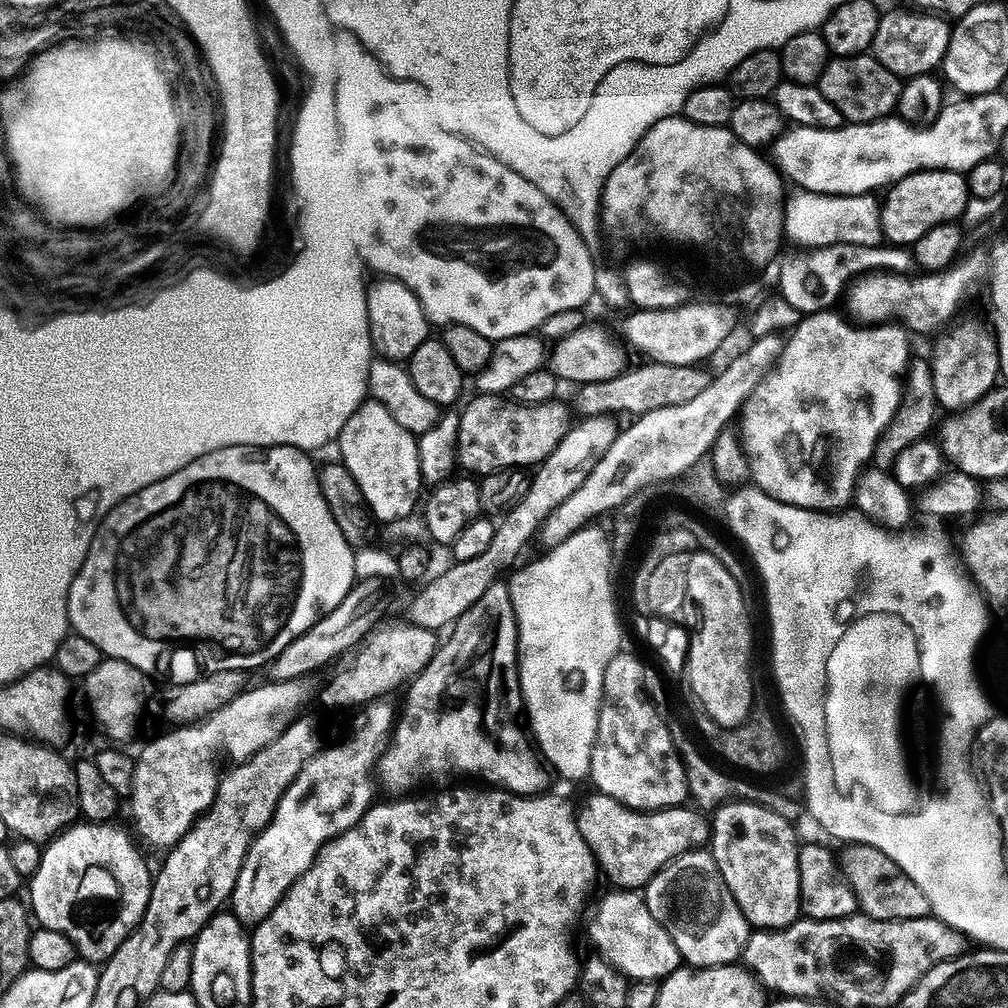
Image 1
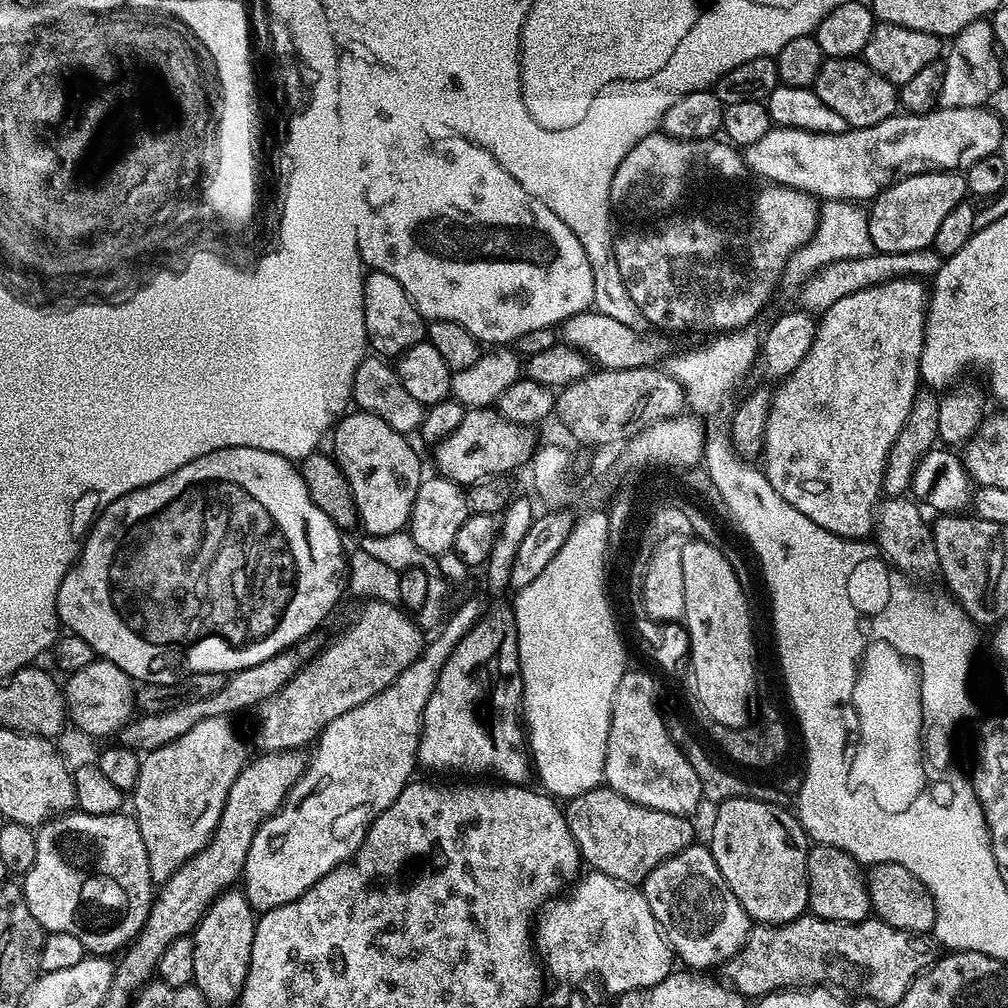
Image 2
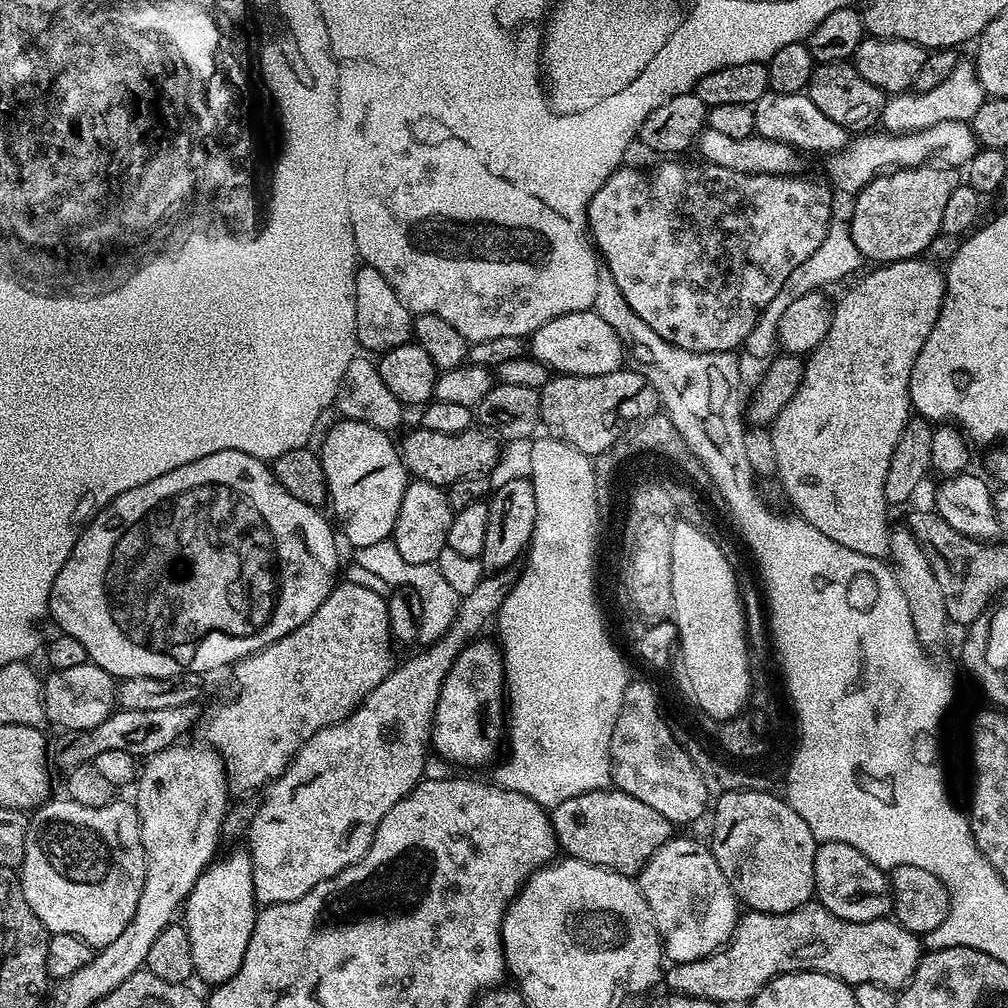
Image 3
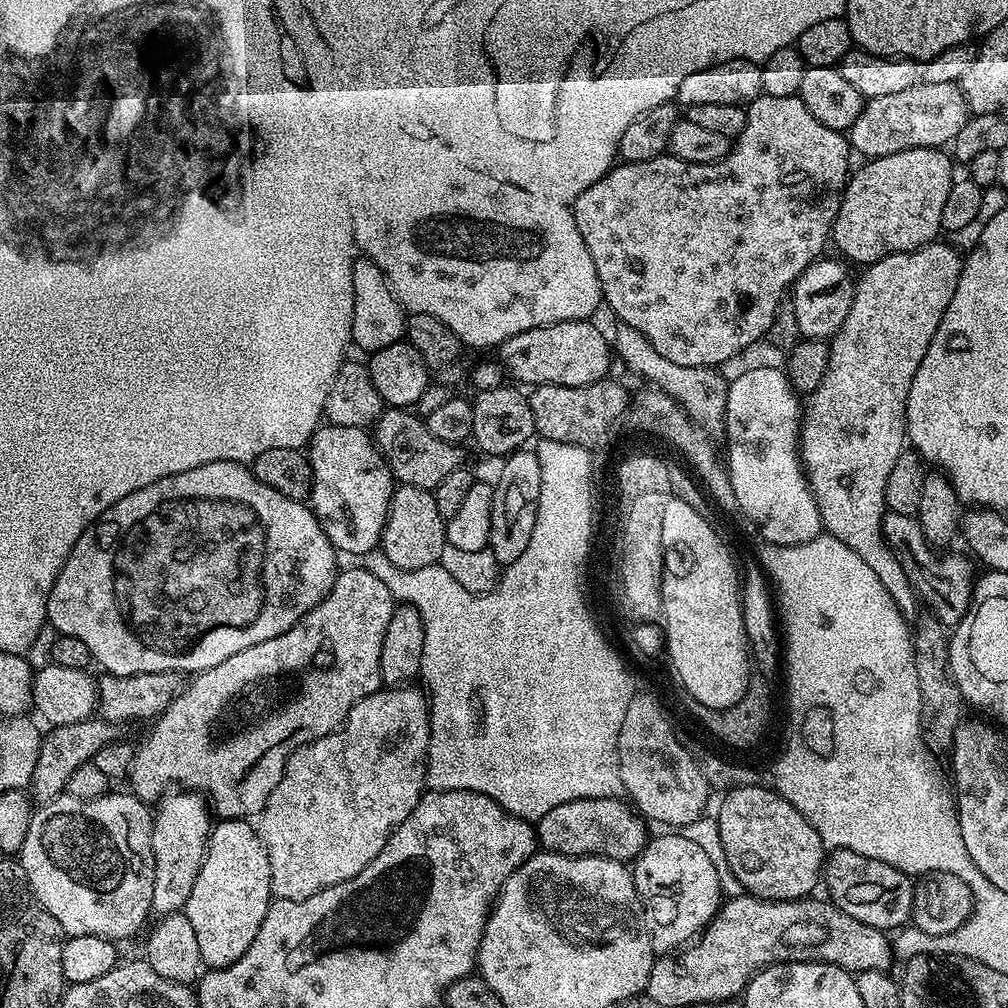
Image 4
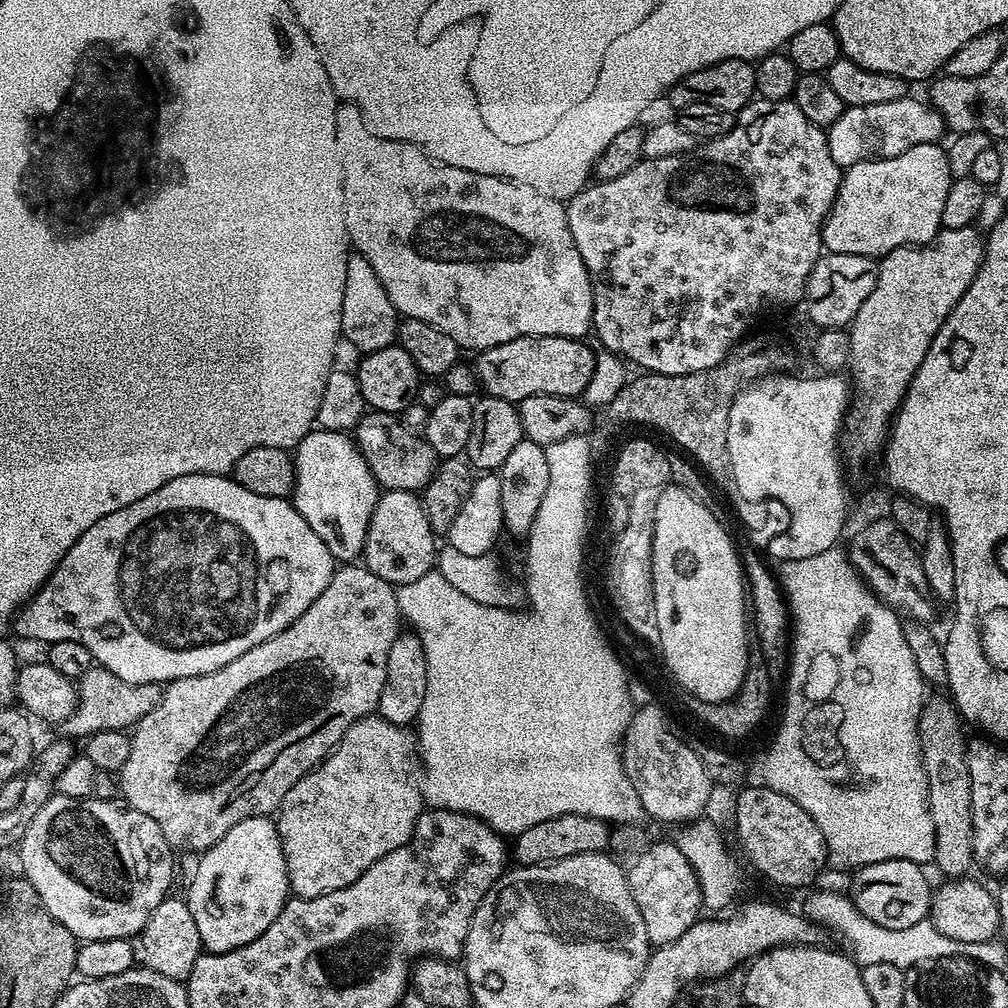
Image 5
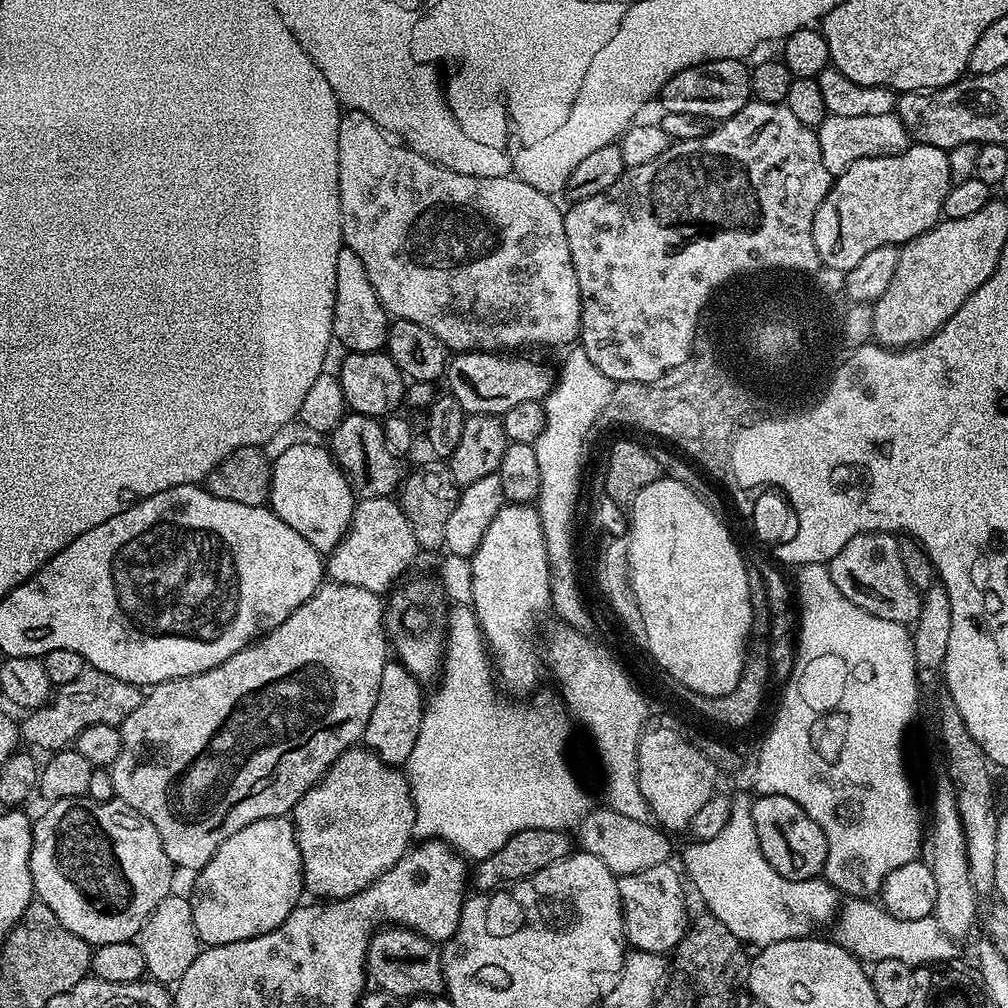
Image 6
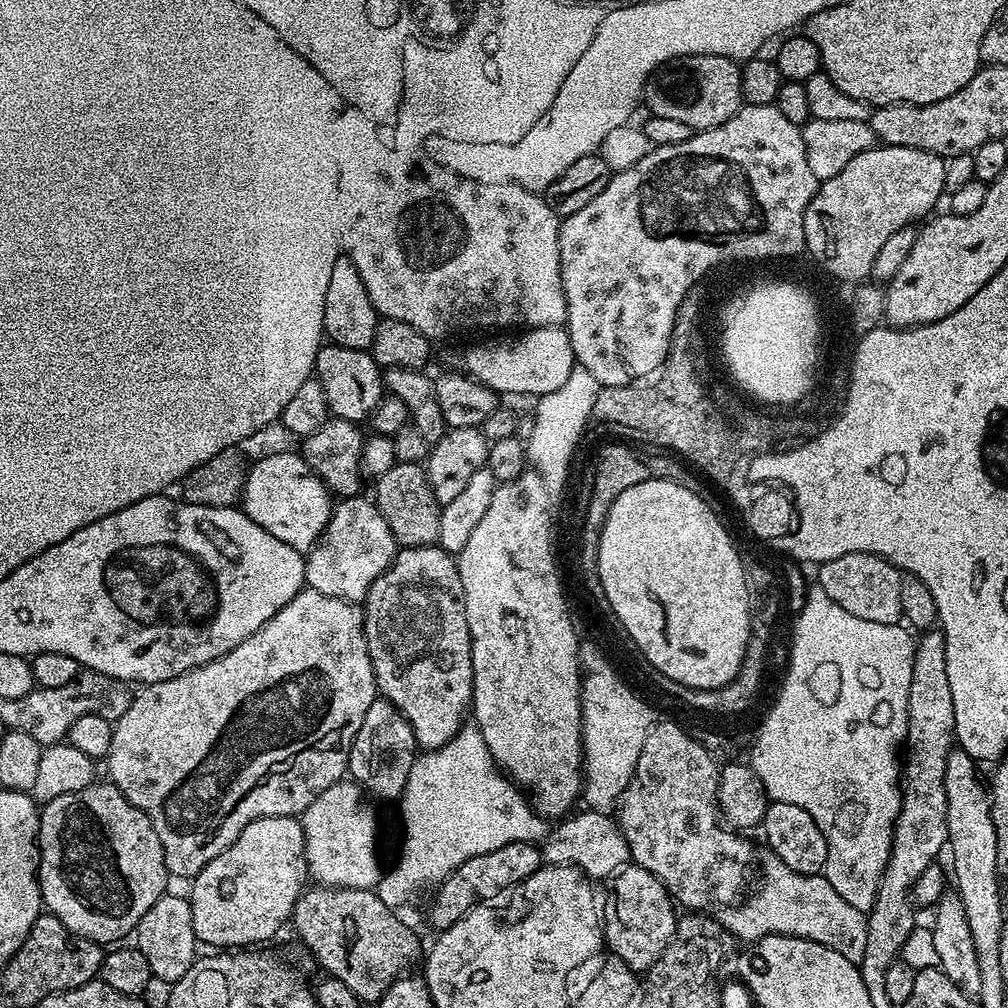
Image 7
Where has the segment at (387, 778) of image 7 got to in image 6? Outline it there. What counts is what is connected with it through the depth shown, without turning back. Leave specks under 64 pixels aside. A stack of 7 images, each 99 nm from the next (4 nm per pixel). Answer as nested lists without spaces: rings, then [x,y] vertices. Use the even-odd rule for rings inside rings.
[[[389,660],[383,667],[381,685],[378,688],[378,699],[374,704],[373,713],[367,723],[362,740],[369,751],[373,751],[387,764],[405,765],[414,748],[421,719],[424,716],[425,697],[422,698],[422,684],[416,676],[405,670],[397,660]]]

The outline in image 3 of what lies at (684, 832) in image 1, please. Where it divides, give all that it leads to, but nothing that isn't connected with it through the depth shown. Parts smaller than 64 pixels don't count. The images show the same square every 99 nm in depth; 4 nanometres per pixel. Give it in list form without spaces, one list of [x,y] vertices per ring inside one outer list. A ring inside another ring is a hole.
[[[601,790],[566,798],[550,812],[557,845],[569,857],[587,864],[597,864],[623,876],[635,877],[644,864],[666,841],[673,839],[674,825],[658,810],[638,802],[619,790]]]

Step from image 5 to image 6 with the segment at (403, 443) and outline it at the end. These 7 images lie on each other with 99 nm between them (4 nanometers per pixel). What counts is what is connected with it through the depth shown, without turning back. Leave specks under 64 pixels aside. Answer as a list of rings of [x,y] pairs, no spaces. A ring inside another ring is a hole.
[[[349,411],[330,433],[330,451],[344,471],[348,485],[360,500],[392,496],[399,489],[405,475],[400,469],[401,457],[390,450],[384,437],[384,425],[377,417]]]

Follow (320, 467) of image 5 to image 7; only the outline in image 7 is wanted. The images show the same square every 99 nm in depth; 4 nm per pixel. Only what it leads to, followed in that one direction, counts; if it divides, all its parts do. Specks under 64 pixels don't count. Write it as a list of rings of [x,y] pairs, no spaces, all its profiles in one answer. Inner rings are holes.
[[[286,450],[257,460],[249,467],[242,510],[264,530],[302,554],[311,552],[324,533],[333,507],[333,493],[328,491],[327,485],[313,472],[299,451]]]

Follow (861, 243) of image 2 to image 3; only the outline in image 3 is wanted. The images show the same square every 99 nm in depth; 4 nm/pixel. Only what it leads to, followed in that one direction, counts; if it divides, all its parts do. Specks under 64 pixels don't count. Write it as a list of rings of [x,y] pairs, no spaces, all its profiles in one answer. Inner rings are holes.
[[[834,220],[828,226],[826,238],[822,240],[822,246],[818,246],[817,250],[814,250],[814,254],[810,256],[805,262],[797,267],[786,278],[782,284],[781,290],[778,290],[777,294],[774,294],[774,298],[767,303],[766,308],[759,315],[759,321],[755,324],[754,330],[747,335],[744,343],[744,350],[756,360],[767,361],[773,357],[775,350],[778,346],[778,330],[780,320],[784,315],[784,311],[790,307],[790,305],[802,298],[802,296],[809,294],[812,291],[821,289],[822,285],[830,284],[838,280],[842,280],[854,273],[861,265],[863,266],[864,259],[857,246],[854,245],[851,229],[849,225]]]

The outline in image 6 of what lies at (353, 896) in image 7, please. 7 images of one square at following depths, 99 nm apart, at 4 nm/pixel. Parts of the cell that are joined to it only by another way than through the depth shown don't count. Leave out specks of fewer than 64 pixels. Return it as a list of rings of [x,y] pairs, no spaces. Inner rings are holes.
[[[385,926],[372,933],[368,944],[367,975],[377,989],[401,998],[439,996],[444,992],[444,968],[440,965],[441,949],[437,941],[428,940],[414,930]]]

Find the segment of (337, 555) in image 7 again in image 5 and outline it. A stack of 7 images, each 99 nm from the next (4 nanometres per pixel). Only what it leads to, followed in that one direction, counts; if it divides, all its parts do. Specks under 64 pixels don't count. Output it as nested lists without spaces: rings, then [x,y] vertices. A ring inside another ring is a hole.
[[[406,490],[381,491],[368,523],[368,533],[365,536],[362,553],[363,567],[370,569],[374,574],[378,574],[378,578],[382,578],[387,584],[393,586],[414,582],[417,578],[422,578],[422,574],[433,571],[434,565],[437,563],[438,553],[436,540],[438,540],[437,533],[430,530],[430,524],[426,522],[423,499],[417,493]]]

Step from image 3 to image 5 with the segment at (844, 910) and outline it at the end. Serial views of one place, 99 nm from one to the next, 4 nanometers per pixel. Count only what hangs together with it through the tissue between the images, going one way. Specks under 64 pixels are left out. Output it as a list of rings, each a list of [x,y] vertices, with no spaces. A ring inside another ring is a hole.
[[[887,860],[886,862],[874,862],[865,868],[855,869],[852,880],[850,897],[854,906],[862,912],[866,918],[876,922],[878,926],[884,926],[889,930],[905,930],[918,922],[929,919],[932,910],[933,885],[928,885],[928,876],[925,869],[919,864],[909,860]]]

